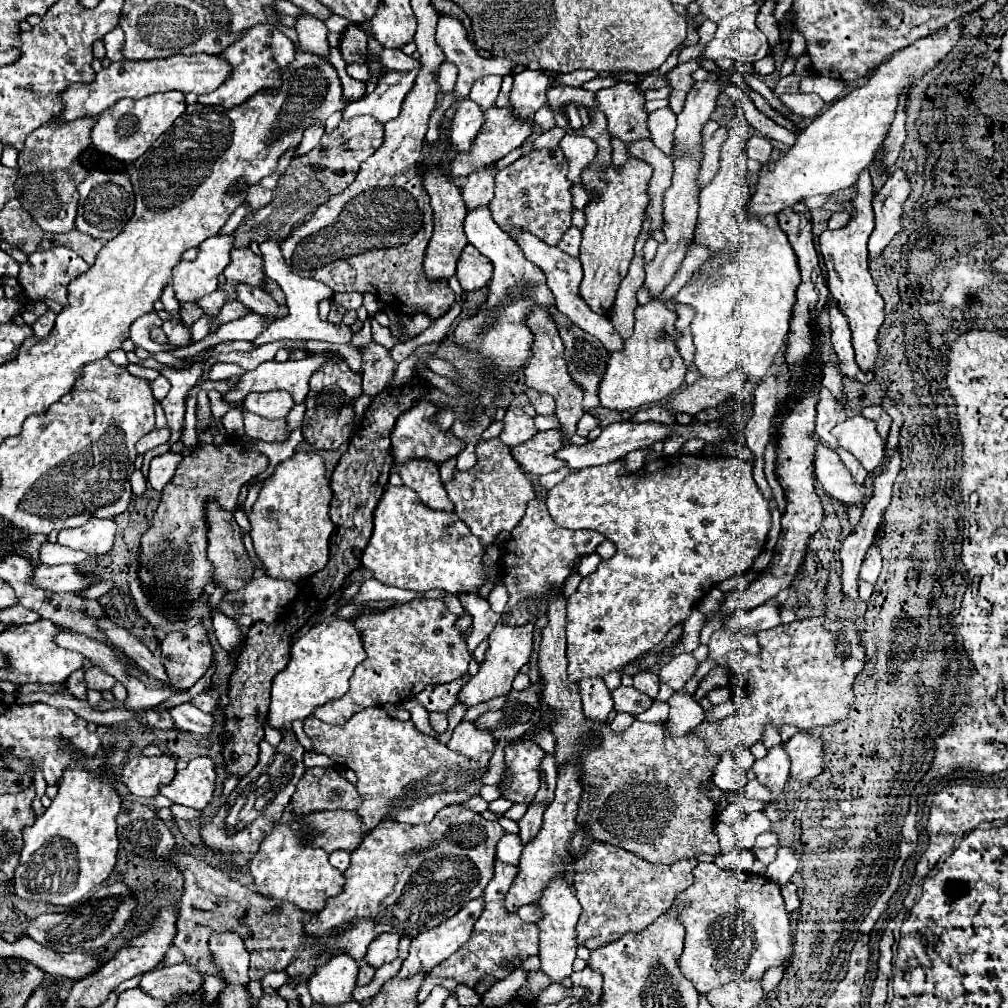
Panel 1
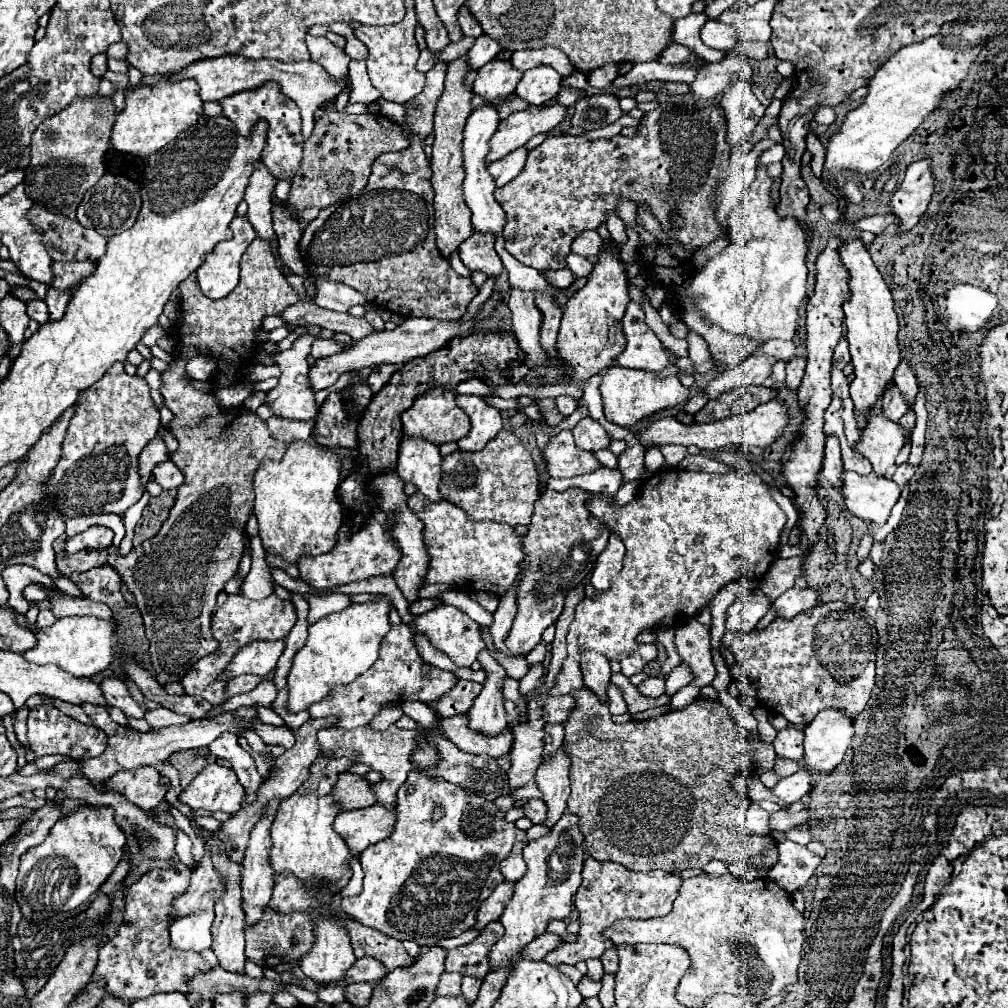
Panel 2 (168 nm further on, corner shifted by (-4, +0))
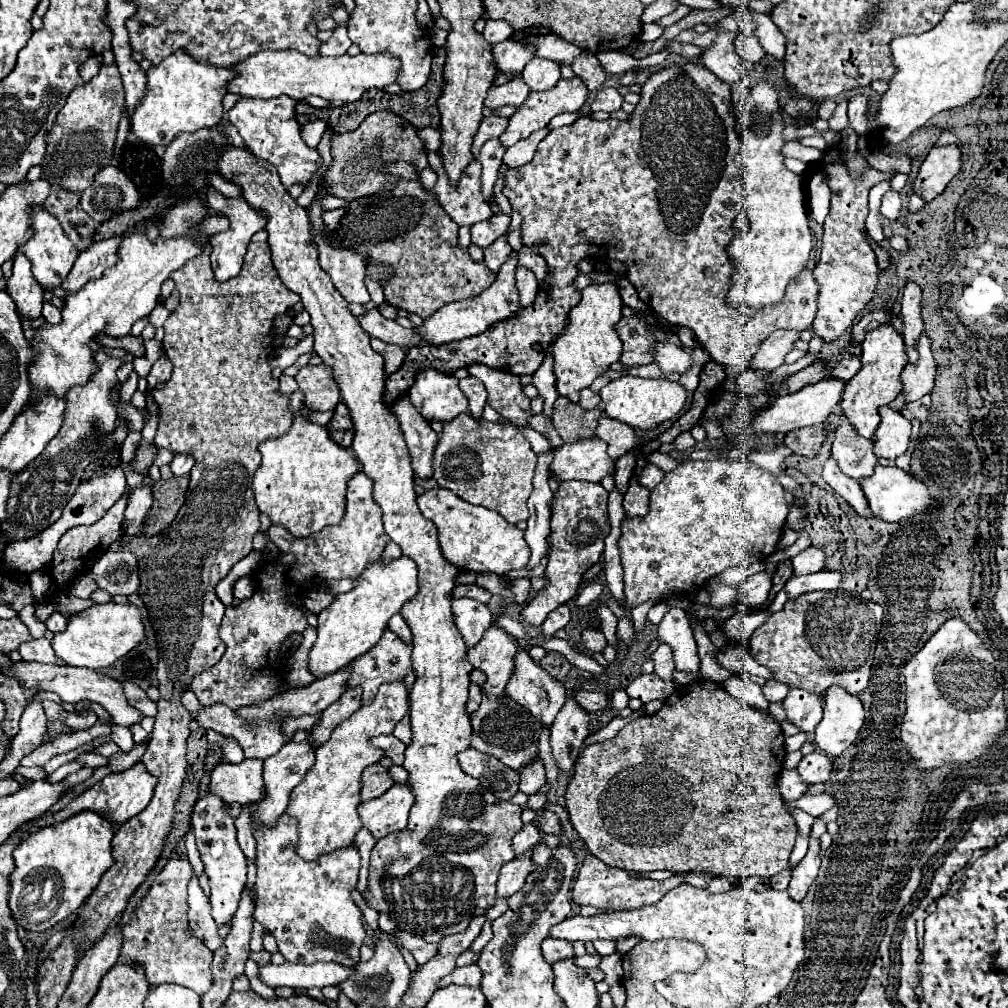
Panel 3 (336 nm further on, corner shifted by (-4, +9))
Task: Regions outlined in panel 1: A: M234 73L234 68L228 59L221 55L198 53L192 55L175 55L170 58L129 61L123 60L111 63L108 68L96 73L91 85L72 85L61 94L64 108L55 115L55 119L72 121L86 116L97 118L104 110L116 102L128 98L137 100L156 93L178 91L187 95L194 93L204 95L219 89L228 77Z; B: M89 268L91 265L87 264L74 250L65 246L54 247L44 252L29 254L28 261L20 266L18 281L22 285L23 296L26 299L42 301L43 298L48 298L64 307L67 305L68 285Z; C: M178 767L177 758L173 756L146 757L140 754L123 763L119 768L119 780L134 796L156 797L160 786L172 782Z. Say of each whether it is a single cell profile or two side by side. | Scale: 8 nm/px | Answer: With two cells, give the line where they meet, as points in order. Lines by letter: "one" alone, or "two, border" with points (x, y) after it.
A: one
B: one
C: one

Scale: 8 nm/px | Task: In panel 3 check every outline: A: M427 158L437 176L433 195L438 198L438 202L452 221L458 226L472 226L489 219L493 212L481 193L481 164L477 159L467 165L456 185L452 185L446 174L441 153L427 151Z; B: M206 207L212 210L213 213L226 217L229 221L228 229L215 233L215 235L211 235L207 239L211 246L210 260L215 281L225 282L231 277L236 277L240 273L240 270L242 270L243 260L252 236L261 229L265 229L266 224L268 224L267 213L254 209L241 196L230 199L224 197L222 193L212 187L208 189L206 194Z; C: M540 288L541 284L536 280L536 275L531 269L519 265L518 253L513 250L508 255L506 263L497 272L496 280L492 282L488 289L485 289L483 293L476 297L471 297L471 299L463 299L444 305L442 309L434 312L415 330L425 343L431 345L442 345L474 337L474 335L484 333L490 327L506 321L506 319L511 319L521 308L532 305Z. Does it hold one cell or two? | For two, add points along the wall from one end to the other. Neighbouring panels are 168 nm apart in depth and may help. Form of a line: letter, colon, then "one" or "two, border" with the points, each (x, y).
A: one
B: one
C: two, border (519, 265), (515, 269), (514, 279), (521, 307)

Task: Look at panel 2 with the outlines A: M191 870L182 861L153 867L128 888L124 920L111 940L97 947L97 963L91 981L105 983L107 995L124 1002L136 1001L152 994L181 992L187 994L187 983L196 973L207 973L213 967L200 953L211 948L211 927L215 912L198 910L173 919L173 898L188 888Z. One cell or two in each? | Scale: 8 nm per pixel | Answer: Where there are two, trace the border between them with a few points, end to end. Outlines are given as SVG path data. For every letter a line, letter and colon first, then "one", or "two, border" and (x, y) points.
A: two, border (173, 919), (168, 929), (170, 945), (178, 950), (194, 950), (199, 953)

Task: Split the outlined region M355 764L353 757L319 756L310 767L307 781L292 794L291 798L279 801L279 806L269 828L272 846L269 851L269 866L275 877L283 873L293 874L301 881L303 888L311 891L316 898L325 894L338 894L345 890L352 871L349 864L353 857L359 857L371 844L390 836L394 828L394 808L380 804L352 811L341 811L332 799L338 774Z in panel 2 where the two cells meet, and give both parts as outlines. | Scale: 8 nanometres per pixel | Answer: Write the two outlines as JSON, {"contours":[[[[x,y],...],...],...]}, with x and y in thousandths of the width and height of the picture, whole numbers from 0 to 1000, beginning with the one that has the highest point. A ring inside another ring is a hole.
{"contours":[[[[316,750],[308,761],[308,769],[305,775],[290,788],[289,792],[277,795],[277,800],[267,821],[267,831],[270,839],[267,844],[267,859],[271,863],[273,870],[281,866],[291,867],[299,874],[301,881],[309,884],[313,891],[318,891],[322,887],[335,887],[342,883],[345,878],[349,864],[346,863],[346,857],[350,851],[347,848],[347,842],[341,832],[331,823],[330,815],[338,805],[332,793],[329,793],[329,781],[332,781],[335,774],[335,768],[352,758],[350,751],[323,751]]],[[[372,797],[355,804],[337,805],[331,813],[330,820],[343,835],[347,848],[356,850],[362,841],[387,829],[391,815],[391,802]]]]}

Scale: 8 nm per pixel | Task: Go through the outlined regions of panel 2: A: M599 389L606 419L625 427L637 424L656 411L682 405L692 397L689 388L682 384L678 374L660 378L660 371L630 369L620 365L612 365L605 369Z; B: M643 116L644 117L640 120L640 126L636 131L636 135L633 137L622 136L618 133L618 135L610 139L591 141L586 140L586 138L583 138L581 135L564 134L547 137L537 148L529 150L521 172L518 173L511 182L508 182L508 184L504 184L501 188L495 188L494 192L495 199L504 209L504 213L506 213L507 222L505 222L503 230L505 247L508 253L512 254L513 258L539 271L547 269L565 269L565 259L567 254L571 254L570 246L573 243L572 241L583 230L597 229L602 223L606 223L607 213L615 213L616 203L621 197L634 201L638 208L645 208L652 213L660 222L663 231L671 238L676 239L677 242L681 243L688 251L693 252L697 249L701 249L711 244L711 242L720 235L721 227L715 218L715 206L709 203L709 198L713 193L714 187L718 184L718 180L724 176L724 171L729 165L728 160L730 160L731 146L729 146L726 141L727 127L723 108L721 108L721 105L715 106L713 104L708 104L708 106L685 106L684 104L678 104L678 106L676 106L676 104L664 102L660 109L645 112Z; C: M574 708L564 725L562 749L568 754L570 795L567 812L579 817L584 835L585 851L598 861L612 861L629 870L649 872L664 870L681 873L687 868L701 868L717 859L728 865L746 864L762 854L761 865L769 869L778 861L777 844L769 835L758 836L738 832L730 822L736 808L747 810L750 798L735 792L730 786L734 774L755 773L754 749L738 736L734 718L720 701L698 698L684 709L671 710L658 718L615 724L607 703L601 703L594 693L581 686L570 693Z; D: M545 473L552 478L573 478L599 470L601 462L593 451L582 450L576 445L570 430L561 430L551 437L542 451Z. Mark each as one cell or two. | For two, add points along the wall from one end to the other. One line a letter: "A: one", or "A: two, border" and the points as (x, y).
A: one
B: one
C: one
D: one

